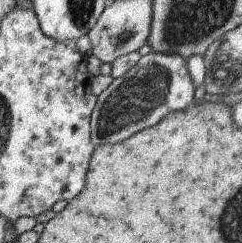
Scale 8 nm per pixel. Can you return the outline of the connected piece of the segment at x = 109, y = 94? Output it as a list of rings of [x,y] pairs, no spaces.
[[[150,50],[128,69],[120,79],[111,83],[97,96],[95,108],[89,115],[92,145],[116,143],[141,129],[154,125],[168,112],[186,109],[193,102],[194,89],[186,60],[177,53]]]

